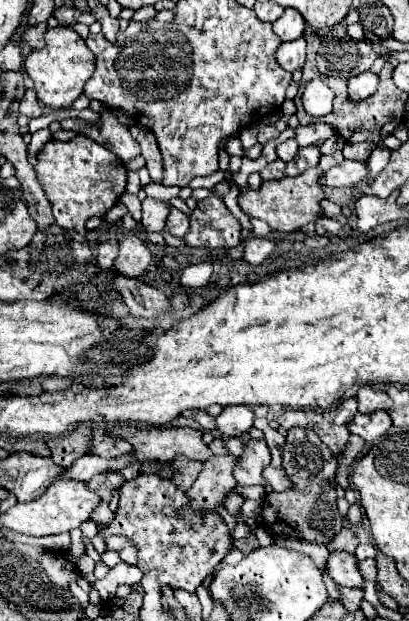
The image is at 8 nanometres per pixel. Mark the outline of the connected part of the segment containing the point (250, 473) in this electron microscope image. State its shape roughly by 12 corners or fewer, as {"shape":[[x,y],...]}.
{"shape":[[247,438],[233,470],[237,484],[259,484],[269,462],[265,440]]}

